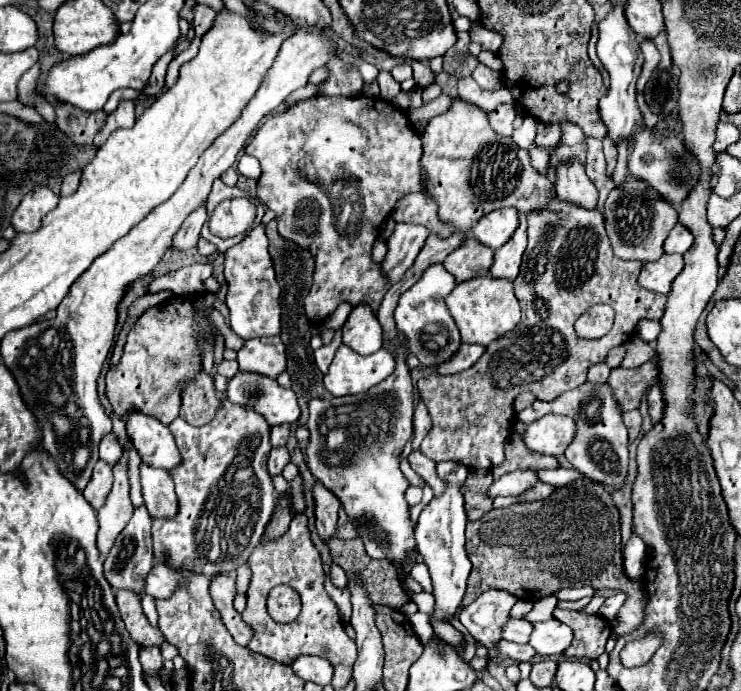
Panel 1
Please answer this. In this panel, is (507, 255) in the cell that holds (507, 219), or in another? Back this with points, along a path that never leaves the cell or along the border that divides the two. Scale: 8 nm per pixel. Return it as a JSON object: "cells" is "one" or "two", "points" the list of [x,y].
{"cells":"two","points":[[495,251],[498,248],[505,246],[506,242],[508,242],[508,240],[512,238],[514,232],[516,232],[516,230],[518,229],[519,213]]}

